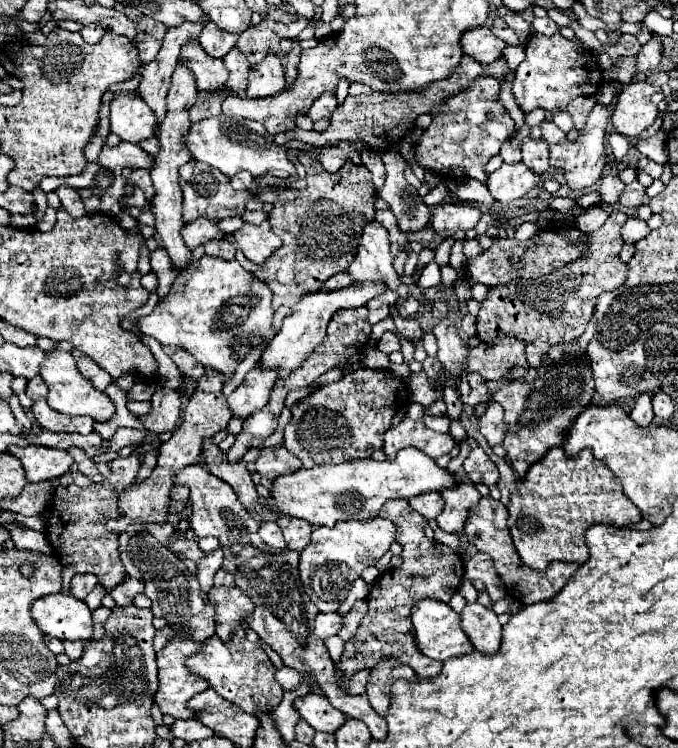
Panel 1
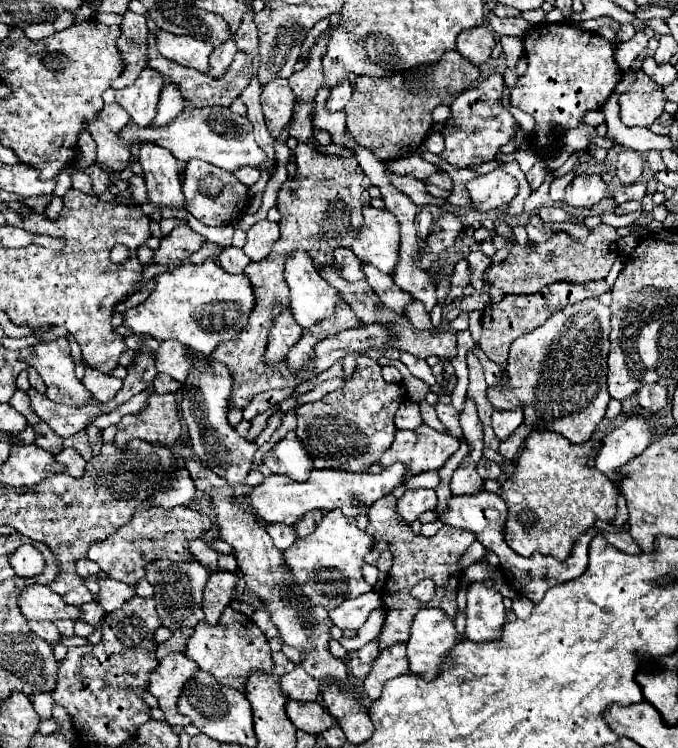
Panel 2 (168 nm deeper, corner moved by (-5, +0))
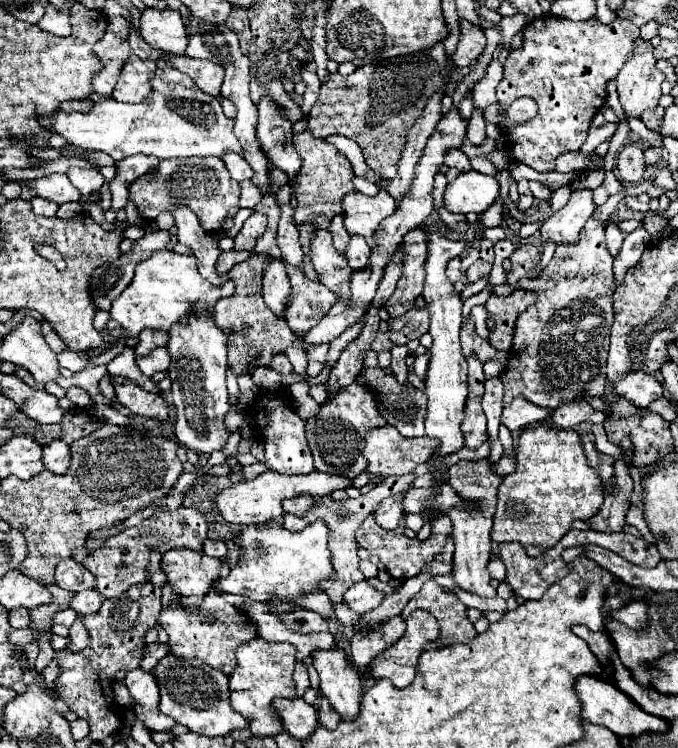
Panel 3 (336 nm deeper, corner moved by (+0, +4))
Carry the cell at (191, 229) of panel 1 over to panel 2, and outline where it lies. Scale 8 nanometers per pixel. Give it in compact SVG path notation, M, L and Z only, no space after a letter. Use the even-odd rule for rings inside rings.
M187 224L173 228L173 232L161 238L159 248L153 252L153 264L181 264L195 250L203 246L205 238L193 232Z

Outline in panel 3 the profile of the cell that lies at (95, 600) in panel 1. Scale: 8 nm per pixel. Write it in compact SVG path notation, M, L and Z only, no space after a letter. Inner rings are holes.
M78 616L76 622L74 622L74 626L70 628L70 646L68 646L68 650L72 650L72 652L84 650L84 648L88 646L88 642L90 642L88 630L84 630L82 618L84 618L84 616Z

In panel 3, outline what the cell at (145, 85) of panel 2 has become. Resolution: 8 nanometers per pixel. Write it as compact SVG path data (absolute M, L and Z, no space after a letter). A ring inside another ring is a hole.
M130 54L128 62L122 68L122 78L116 82L112 98L116 102L130 102L140 104L150 92L150 78L156 72L156 64L152 60L140 60L138 56Z

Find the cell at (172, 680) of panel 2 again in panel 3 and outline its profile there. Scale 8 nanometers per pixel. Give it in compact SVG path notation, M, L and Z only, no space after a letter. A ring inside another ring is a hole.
M136 668L132 672L126 672L124 684L130 690L132 696L132 710L136 712L136 716L144 722L144 726L152 732L160 732L160 730L172 730L176 720L168 718L166 714L160 714L160 688L156 682L156 676L148 670Z

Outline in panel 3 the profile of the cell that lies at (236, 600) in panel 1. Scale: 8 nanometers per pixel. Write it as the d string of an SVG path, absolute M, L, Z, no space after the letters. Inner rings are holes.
M176 548L164 554L162 570L174 592L182 596L186 608L198 610L204 596L210 592L212 582L220 576L222 564L206 554L196 554L186 548Z

